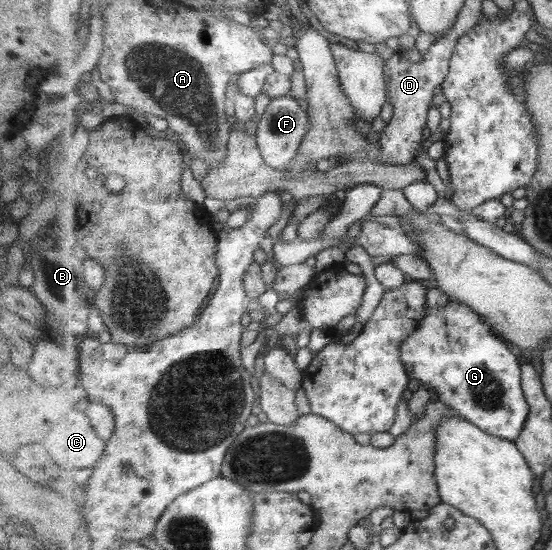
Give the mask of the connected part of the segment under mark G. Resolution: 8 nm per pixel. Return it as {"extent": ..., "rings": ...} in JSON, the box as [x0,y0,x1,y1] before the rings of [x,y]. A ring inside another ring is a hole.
{"extent":[401,299,531,442],"rings":[[[453,299],[445,309],[428,308],[427,317],[401,350],[411,379],[431,388],[437,399],[459,410],[465,420],[514,442],[521,437],[531,415],[523,387],[522,359],[472,307]]]}

